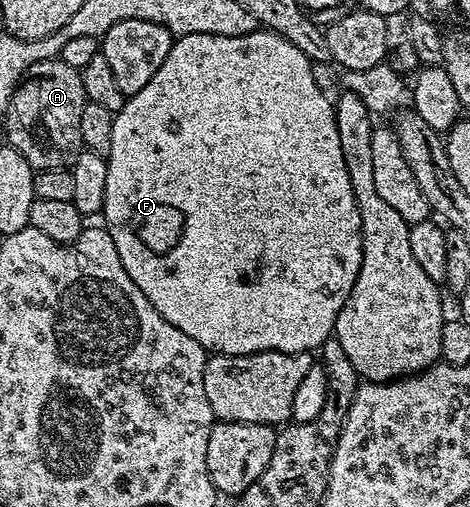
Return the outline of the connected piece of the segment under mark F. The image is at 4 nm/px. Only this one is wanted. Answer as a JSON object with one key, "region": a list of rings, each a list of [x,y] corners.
{"region":[[[257,28],[254,32],[243,34],[242,36],[218,36],[217,34],[182,34],[173,41],[170,52],[166,60],[162,60],[162,68],[150,76],[150,84],[142,88],[137,94],[131,95],[125,101],[121,110],[115,111],[114,120],[114,140],[110,144],[110,152],[107,154],[108,171],[106,172],[106,200],[102,211],[103,225],[106,227],[108,235],[114,240],[114,248],[118,248],[118,256],[122,256],[122,268],[142,288],[142,296],[154,304],[154,308],[174,328],[186,332],[190,340],[198,340],[198,344],[203,346],[205,351],[217,354],[257,354],[263,350],[277,350],[283,354],[306,354],[316,352],[323,347],[327,338],[333,337],[338,312],[344,310],[346,300],[351,296],[354,284],[358,280],[358,272],[362,268],[364,253],[362,252],[362,216],[358,212],[358,204],[354,196],[354,188],[350,184],[350,172],[346,172],[346,160],[342,156],[342,140],[340,139],[340,129],[336,123],[336,108],[333,99],[318,88],[314,80],[312,71],[313,63],[303,52],[290,40],[286,40],[280,34],[273,34],[267,28]]]}

